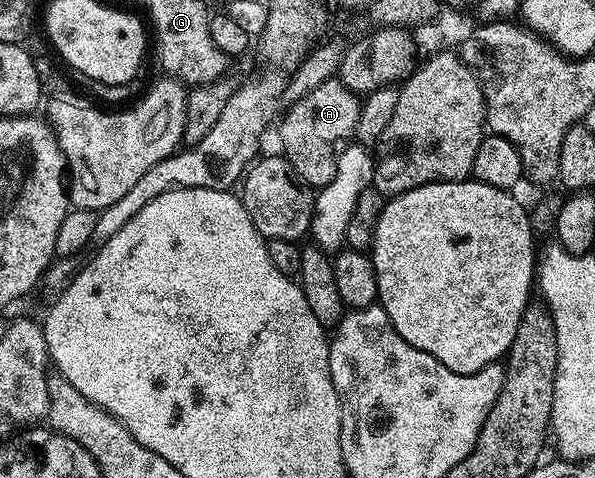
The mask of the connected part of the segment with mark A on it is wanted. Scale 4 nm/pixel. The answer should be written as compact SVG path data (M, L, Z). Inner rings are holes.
M332 78L309 90L309 94L288 107L291 108L288 112L286 109L282 113L277 124L279 140L283 143L282 155L312 189L318 190L333 182L333 174L337 174L335 163L340 151L354 137L360 103L360 97L349 91L342 80Z

